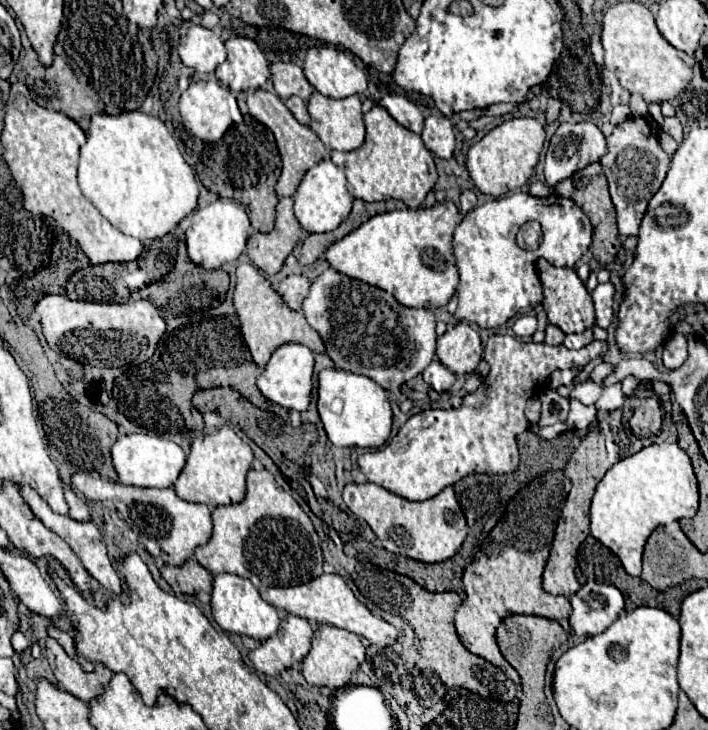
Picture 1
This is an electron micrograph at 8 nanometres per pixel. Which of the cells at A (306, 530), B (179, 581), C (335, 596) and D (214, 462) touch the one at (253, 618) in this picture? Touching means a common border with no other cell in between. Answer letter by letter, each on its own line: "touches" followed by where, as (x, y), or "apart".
A: touches (240, 576)
B: touches (212, 583)
C: touches (268, 603)
D: apart

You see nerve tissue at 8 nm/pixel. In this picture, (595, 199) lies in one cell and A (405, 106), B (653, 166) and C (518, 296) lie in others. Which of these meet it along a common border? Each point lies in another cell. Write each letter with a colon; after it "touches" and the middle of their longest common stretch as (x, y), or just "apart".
A: apart
B: touches (616, 219)
C: touches (582, 210)

